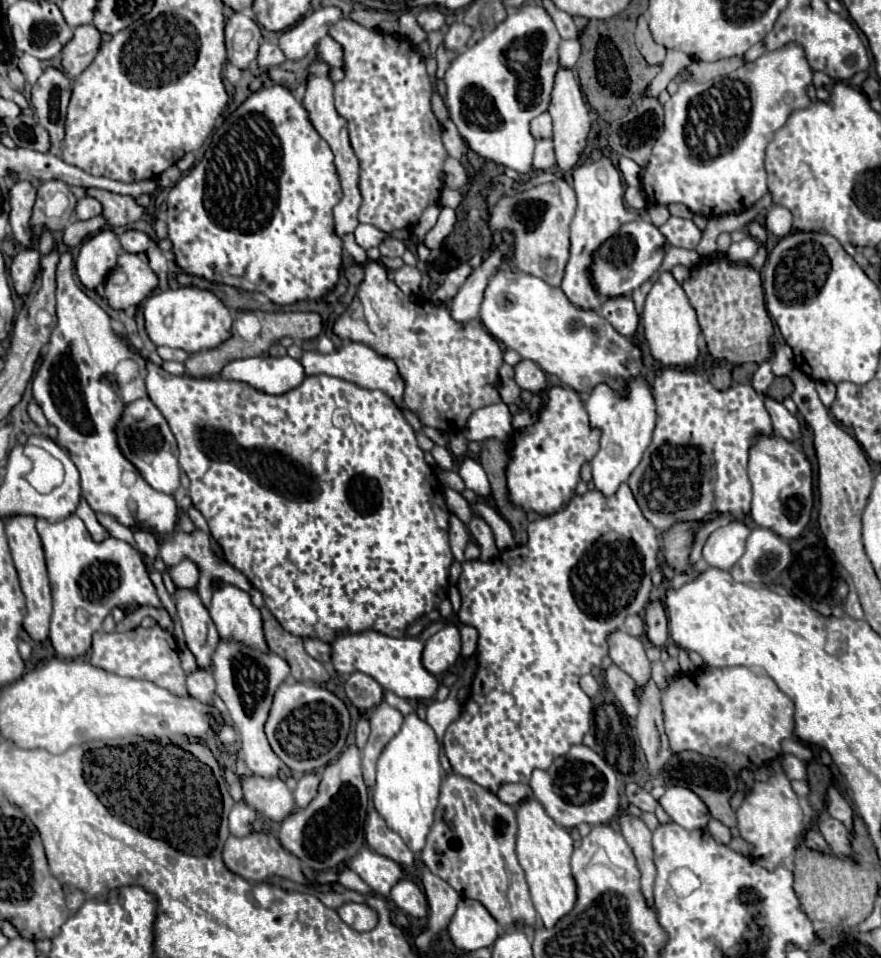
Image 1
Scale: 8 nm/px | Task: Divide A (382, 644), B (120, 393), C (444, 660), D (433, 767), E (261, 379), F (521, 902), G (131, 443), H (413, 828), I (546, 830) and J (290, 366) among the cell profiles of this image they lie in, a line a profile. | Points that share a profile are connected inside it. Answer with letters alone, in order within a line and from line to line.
A
B
C
D H
E J
F
G
I

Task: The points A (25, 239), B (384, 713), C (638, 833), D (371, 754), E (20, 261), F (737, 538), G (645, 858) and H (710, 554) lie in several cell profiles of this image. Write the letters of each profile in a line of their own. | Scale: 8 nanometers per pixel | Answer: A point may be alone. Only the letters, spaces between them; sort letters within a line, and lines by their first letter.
A
B D
C G
E
F H

